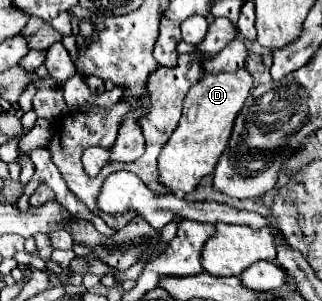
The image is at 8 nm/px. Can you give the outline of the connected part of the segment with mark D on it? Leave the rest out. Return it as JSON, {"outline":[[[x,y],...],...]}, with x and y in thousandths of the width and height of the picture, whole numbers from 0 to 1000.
{"outline":[[[764,226],[714,246],[634,246],[634,259],[590,292],[571,326],[571,372],[553,425],[509,478],[491,518],[491,605],[534,645],[609,631],[665,565],[671,525],[708,485],[708,445],[720,439],[720,405],[752,365],[770,306],[783,299],[783,246]]]}

